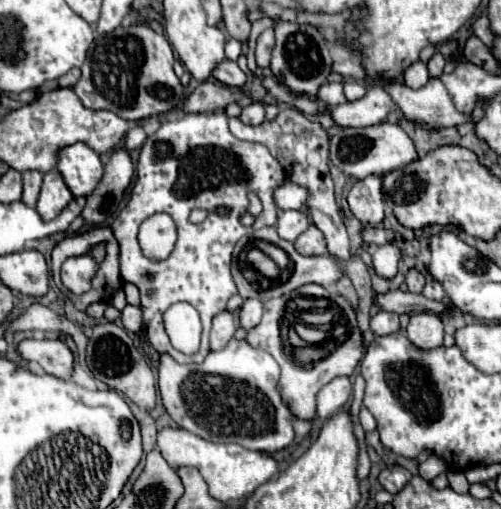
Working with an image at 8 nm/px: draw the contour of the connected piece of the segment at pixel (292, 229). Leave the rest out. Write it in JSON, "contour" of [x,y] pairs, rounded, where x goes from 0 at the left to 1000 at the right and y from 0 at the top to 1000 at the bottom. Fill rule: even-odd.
{"contour":[[[565,415],[553,430],[553,458],[573,473],[589,473],[617,446],[617,426],[605,415]]]}

